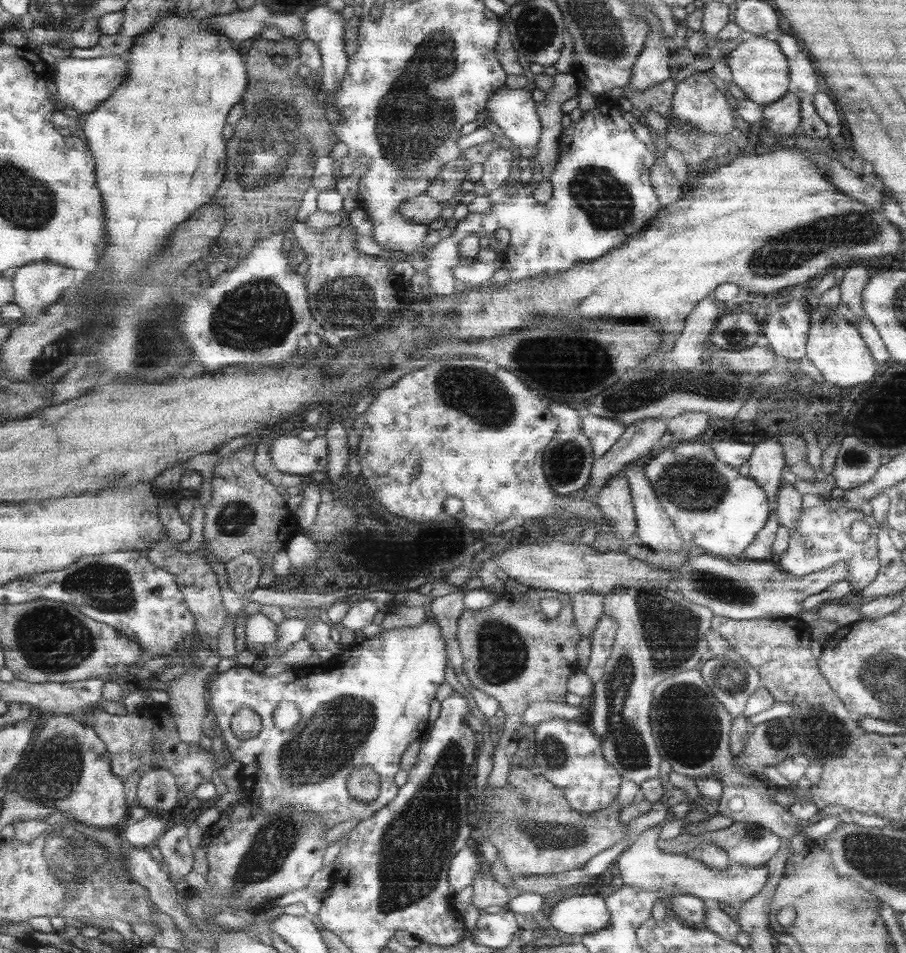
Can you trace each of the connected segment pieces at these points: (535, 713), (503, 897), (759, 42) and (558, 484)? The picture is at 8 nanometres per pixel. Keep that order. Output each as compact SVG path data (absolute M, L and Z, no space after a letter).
M550 700L532 702L523 715L526 725L537 726L545 720L563 718L565 720L577 720L583 716L584 710L578 705L567 702L553 702Z
M479 874L471 884L473 888L472 904L485 911L497 910L507 907L512 899L507 893L507 888L495 880L493 874Z
M747 36L724 59L735 86L751 102L763 107L775 102L788 91L787 59L780 52L773 36Z
M548 402L548 405L554 415L558 417L558 431L546 448L545 473L547 473L555 493L567 497L576 494L590 482L595 463L594 446L582 427L583 413L580 410L557 404L557 402L553 402L553 404Z

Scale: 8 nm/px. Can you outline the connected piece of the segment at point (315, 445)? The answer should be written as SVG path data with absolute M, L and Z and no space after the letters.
M280 436L272 443L271 460L281 472L309 477L313 472L330 471L329 450L325 436L310 441Z

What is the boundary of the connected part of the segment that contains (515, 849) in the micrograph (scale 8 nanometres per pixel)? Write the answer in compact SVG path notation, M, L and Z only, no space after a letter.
M524 764L510 770L507 783L501 789L487 785L483 793L489 810L488 840L512 874L550 875L583 868L591 858L613 848L629 834L627 823L619 822L622 808L618 798L606 810L583 815L571 808L563 789L557 788L546 776L533 774L530 766Z

